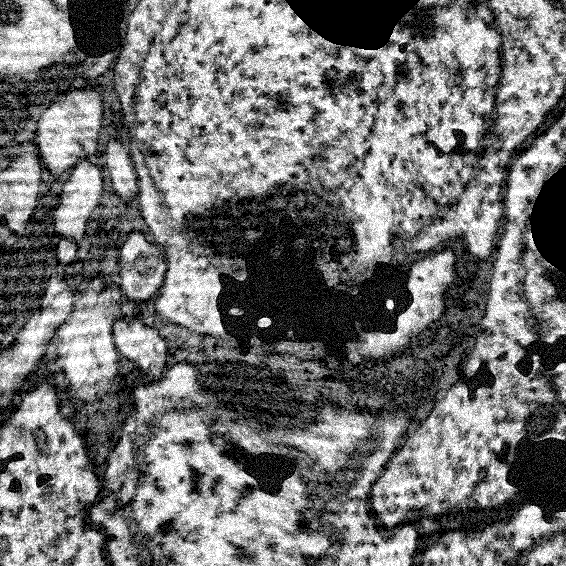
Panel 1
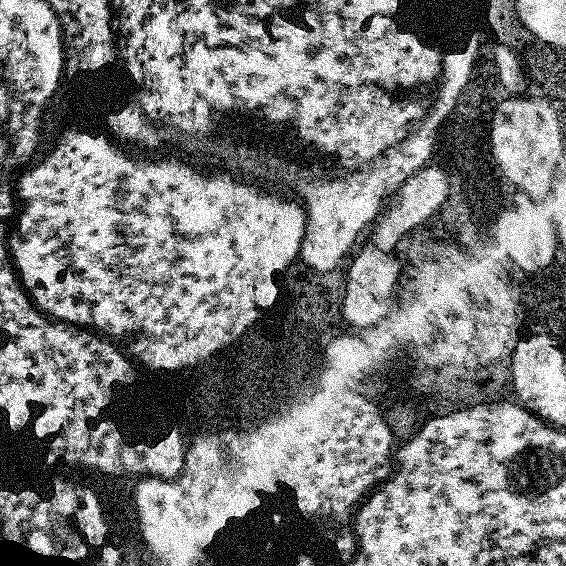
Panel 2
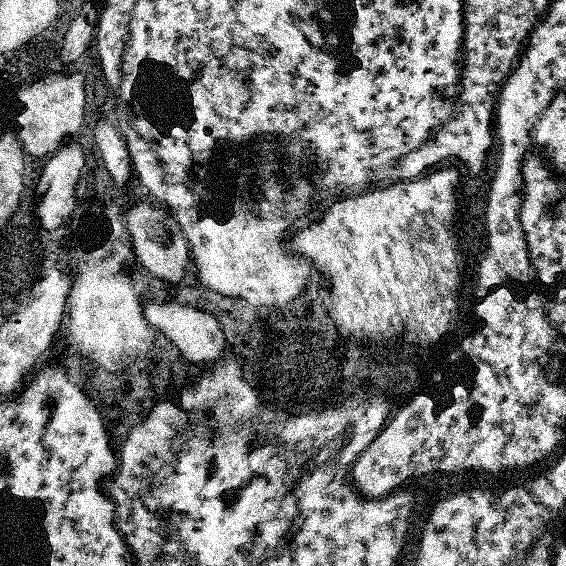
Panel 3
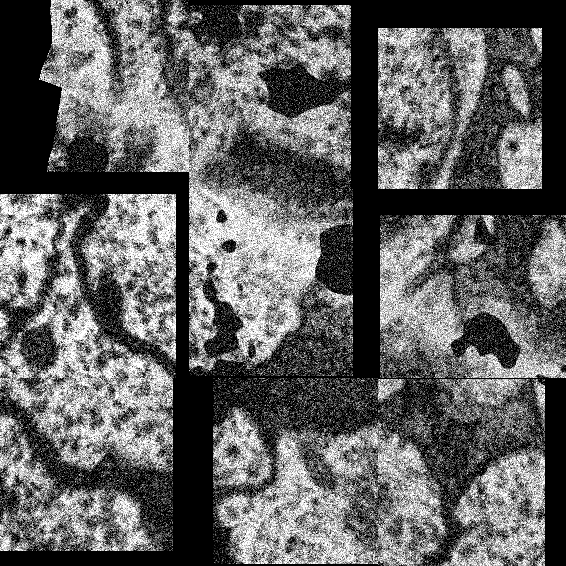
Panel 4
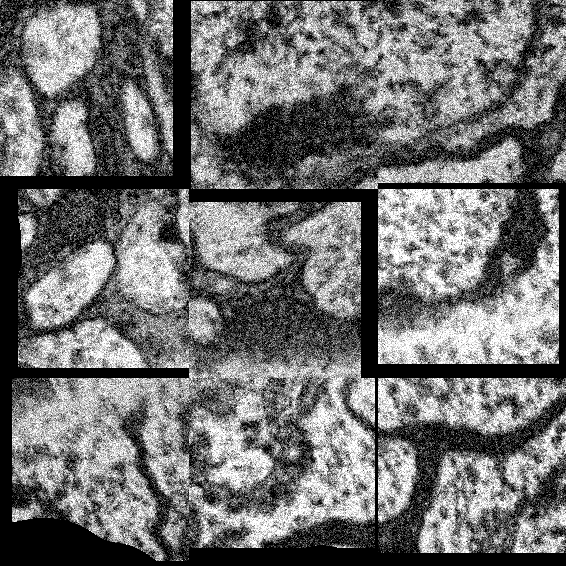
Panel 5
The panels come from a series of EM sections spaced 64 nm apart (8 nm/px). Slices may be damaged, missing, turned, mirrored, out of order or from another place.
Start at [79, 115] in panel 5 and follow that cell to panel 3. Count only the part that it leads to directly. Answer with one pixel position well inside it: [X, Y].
[55, 189]

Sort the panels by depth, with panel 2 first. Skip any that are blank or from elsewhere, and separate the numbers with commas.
2, 4, 5, 3, 1

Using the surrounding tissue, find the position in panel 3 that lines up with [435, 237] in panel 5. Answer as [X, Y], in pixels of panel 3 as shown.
[413, 277]

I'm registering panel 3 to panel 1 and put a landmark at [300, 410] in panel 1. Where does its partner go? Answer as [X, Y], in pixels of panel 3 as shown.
[329, 378]

